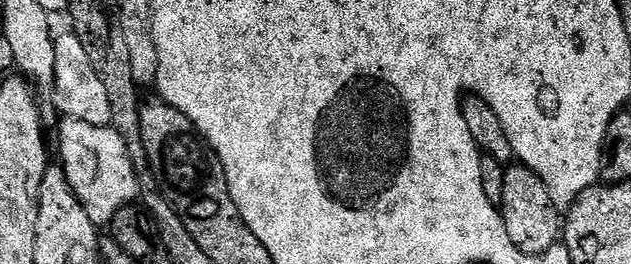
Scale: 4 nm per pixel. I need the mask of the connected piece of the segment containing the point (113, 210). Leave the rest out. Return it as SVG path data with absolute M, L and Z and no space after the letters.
M63 119L59 127L59 159L63 173L77 201L89 213L96 228L106 228L121 209L140 198L139 178L133 169L126 141L109 125L88 125L85 121Z

